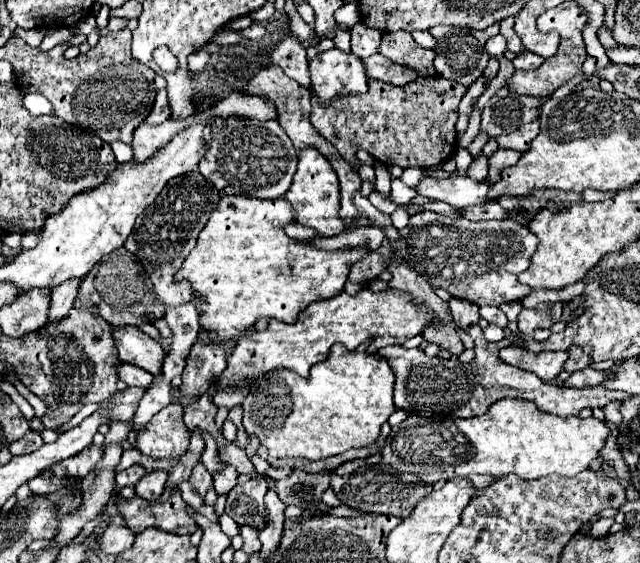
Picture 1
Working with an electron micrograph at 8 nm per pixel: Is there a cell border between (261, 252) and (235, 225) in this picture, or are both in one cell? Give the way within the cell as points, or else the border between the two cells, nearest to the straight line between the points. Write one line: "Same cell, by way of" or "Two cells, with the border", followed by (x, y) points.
Same cell, by way of (249, 234)

